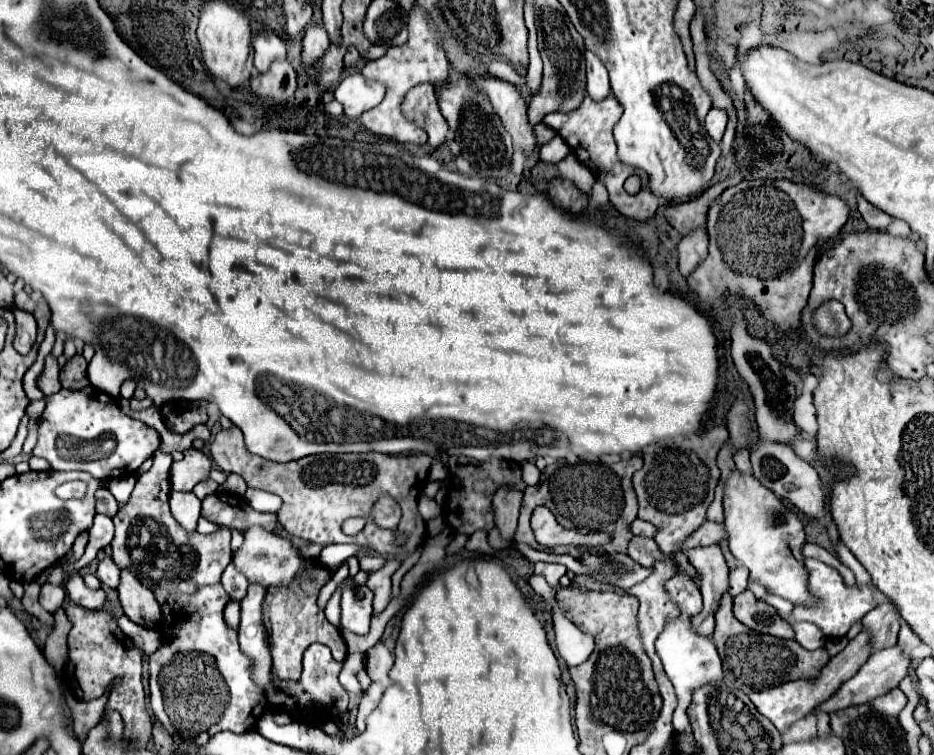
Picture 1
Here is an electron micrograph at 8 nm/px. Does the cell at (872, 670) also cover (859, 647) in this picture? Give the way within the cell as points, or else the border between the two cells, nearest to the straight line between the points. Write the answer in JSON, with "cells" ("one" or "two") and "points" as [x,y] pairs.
{"cells":"two","points":[[818,711],[819,707],[828,698],[831,698],[846,680],[856,675],[856,672],[862,668],[873,654],[873,651]]}

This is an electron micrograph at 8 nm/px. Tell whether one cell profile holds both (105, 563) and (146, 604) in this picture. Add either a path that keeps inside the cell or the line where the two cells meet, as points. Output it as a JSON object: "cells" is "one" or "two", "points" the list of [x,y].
{"cells":"two","points":[[116,589],[117,585],[119,584],[121,569]]}

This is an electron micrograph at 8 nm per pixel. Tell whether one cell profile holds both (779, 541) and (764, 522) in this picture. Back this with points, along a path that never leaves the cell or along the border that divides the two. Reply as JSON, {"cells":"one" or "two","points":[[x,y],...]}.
{"cells":"one","points":[[762,538]]}

